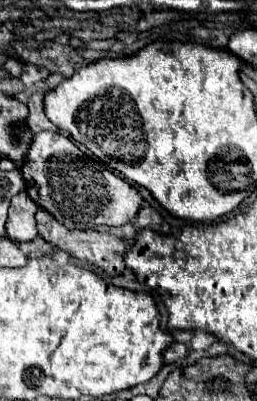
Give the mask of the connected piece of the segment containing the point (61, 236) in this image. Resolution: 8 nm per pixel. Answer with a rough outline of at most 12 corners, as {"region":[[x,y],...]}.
{"region":[[46,210],[38,234],[82,264],[122,274],[128,246],[96,230],[68,230]]}

